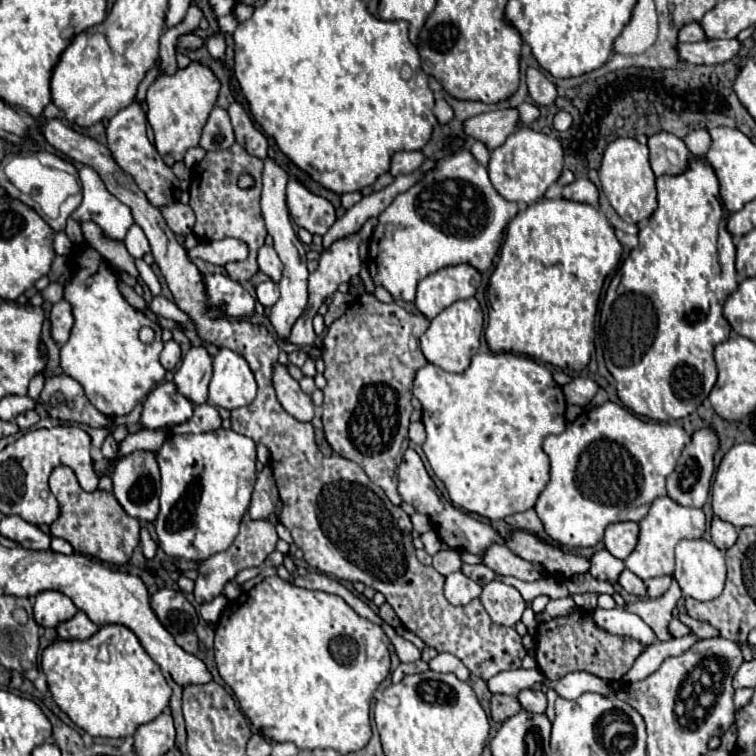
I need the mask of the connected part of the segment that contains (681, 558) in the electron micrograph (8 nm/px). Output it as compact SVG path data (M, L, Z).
M682 539L676 545L676 571L674 571L674 579L678 581L682 593L686 597L698 599L698 601L710 601L716 599L722 589L724 589L724 581L726 581L726 565L724 565L724 553L710 541L706 539Z

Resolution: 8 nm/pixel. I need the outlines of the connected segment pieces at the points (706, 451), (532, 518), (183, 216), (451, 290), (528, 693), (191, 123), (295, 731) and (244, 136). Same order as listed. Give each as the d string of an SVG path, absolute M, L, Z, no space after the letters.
M704 427L692 435L692 441L682 451L674 473L666 479L666 491L672 501L684 507L696 507L696 509L704 507L704 503L708 501L708 493L710 493L708 489L710 489L712 473L714 473L714 451L716 449L718 449L718 437L712 427Z
M528 509L528 511L522 511L522 513L514 513L514 515L506 517L506 523L510 523L516 529L530 531L534 535L542 535L544 533L544 525L538 519L538 515L536 515L534 509Z
M174 203L170 207L162 209L162 215L168 223L168 227L176 233L176 235L190 235L192 227L194 227L194 213L188 205L184 203Z
M466 263L438 269L420 281L416 307L424 317L434 319L454 301L472 297L480 285L480 279L480 271Z
M524 689L518 695L520 705L530 711L530 713L544 713L546 711L546 695L542 691L534 691L534 689Z
M190 63L186 69L178 69L176 75L160 75L146 93L146 119L154 131L154 147L162 161L172 167L184 159L184 153L190 147L196 147L200 141L202 127L210 111L216 105L220 83L214 73L198 63Z
M278 575L266 577L264 581L260 581L256 587L252 587L246 593L240 593L238 599L230 601L226 605L226 609L220 615L218 627L216 627L216 637L214 637L214 657L216 657L216 667L220 677L224 679L224 683L234 691L242 711L246 713L246 717L250 719L250 723L268 739L272 741L290 741L294 743L298 749L316 749L316 747L332 747L338 753L354 753L360 751L368 741L370 741L370 703L374 697L374 691L378 689L378 685L390 675L390 651L388 651L390 639L386 637L386 633L382 631L380 625L370 623L368 619L362 619L342 597L338 595L330 595L324 591L310 591L310 589L302 589L296 587L290 581L280 579Z
M232 103L228 107L228 115L232 119L232 127L234 127L234 135L236 135L236 141L254 157L260 157L260 159L266 159L266 151L268 151L268 141L264 137L264 133L260 133L252 119L248 117L248 113L244 111L244 107L240 103Z

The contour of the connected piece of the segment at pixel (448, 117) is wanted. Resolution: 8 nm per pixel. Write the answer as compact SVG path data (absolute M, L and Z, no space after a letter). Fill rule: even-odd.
M442 99L439 105L438 101L435 102L434 114L437 118L438 123L442 126L448 124L454 117L453 109L446 101L444 101L444 99ZM438 109L440 115L438 115Z

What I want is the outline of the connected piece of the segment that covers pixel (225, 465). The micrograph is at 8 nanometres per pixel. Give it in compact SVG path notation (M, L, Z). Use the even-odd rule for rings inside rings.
M232 429L210 433L168 435L156 453L162 475L160 513L154 521L158 545L166 555L186 561L206 561L226 551L238 535L240 521L250 505L256 483L256 445L250 437Z

